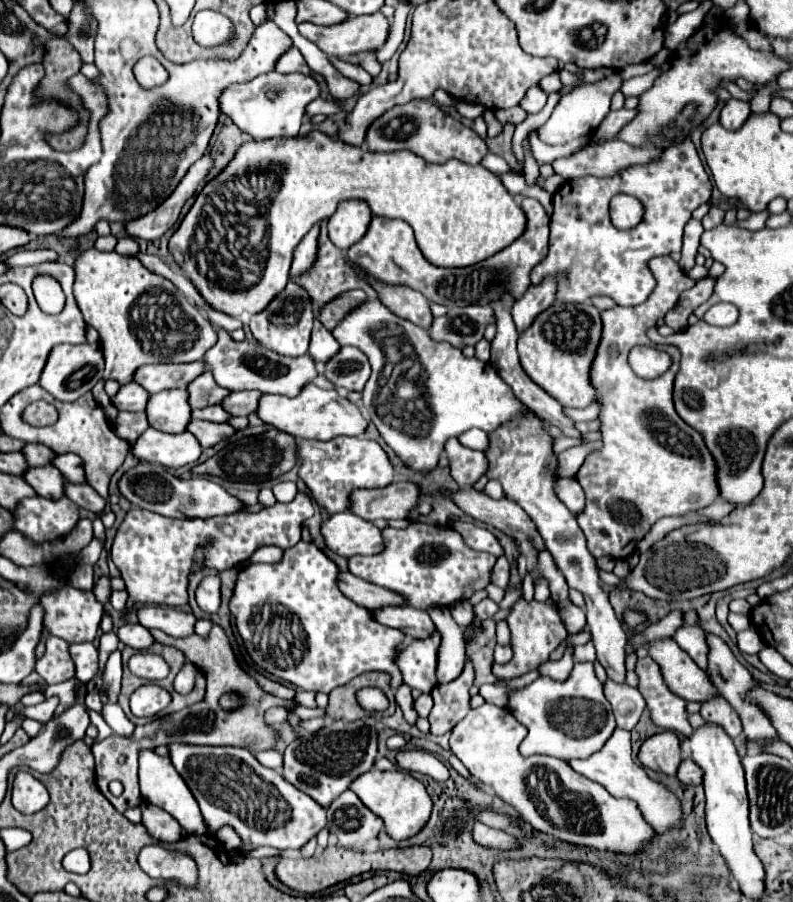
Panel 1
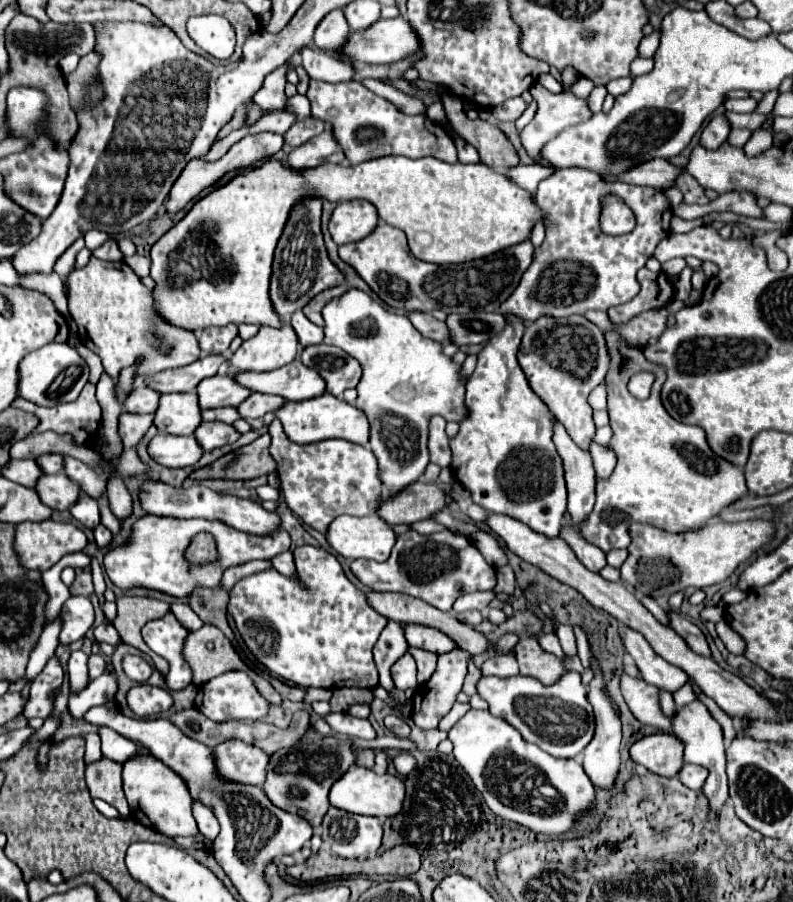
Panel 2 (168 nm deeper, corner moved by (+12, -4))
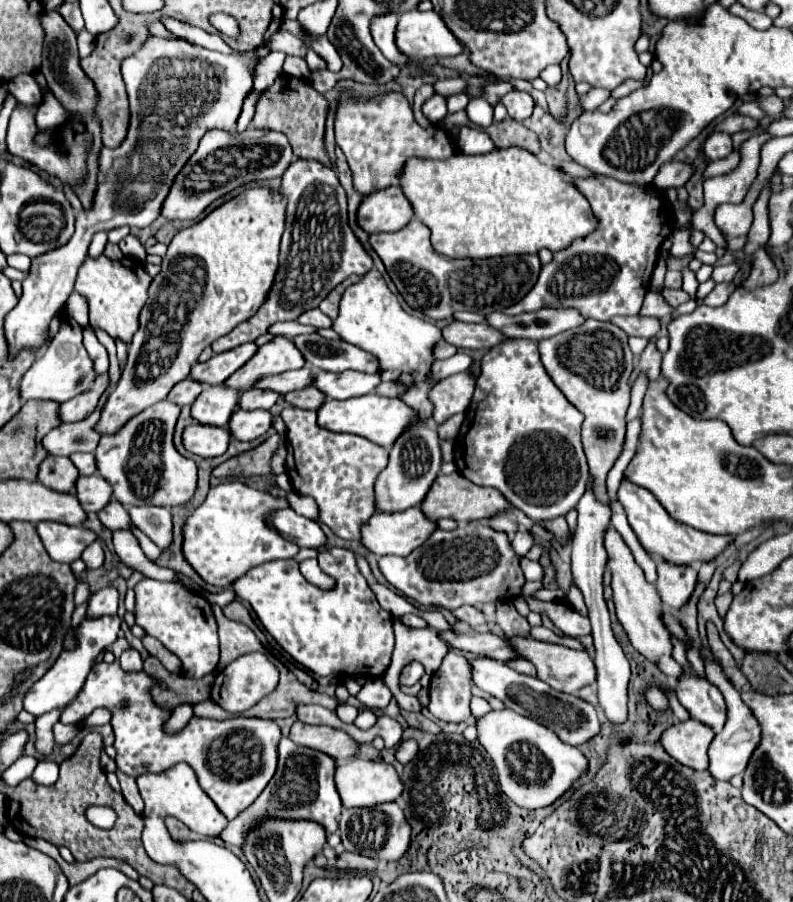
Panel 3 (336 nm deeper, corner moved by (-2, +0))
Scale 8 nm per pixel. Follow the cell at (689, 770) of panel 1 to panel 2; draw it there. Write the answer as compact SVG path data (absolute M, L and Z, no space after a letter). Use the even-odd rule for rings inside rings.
M686 763L678 775L682 779L682 783L690 789L702 789L706 777L708 777L708 769L706 767L700 767L700 765L692 765L692 763Z

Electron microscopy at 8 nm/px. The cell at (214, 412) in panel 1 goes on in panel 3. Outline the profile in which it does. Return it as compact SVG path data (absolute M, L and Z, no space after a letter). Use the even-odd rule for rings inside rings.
M244 391L240 393L240 407L244 411L254 411L254 409L270 409L280 395L274 391Z

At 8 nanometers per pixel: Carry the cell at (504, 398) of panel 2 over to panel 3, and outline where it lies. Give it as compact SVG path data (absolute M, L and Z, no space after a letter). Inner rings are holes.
M506 339L482 357L482 375L476 383L462 429L456 437L456 467L476 485L498 489L512 507L524 511L532 521L550 521L576 509L590 477L580 441L584 415L560 393L540 363L532 339Z

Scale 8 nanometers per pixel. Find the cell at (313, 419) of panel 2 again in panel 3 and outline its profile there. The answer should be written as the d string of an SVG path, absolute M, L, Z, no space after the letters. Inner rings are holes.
M368 393L364 397L356 397L356 399L326 399L324 407L320 407L318 411L318 425L334 431L334 433L354 433L360 437L370 439L376 445L382 447L392 447L392 443L398 439L398 435L412 423L414 419L414 411L404 405L400 399L388 399L388 397L380 397L376 393Z

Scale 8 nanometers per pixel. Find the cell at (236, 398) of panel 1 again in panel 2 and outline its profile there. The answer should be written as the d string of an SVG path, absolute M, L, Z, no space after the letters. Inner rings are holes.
M254 393L246 403L238 405L238 411L242 411L244 419L254 419L254 417L264 417L266 413L278 411L286 401L280 395L268 395L268 393Z

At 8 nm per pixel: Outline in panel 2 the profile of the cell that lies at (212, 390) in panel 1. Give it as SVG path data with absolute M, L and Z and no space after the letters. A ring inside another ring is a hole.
M214 375L210 379L204 379L198 385L198 397L202 403L202 409L210 407L238 407L244 399L248 399L254 391L248 387L242 387L234 377L228 375Z

